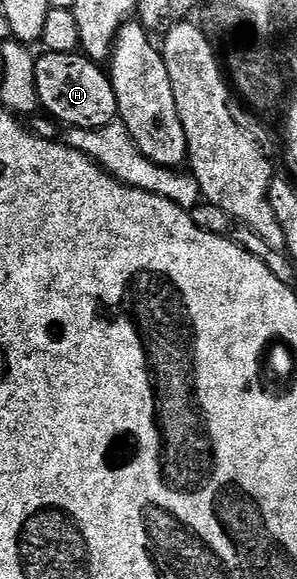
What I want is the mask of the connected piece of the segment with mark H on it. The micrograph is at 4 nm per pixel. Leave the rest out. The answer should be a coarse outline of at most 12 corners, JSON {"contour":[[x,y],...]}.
{"contour":[[43,52],[38,103],[70,129],[118,117],[107,70],[81,52]]}

